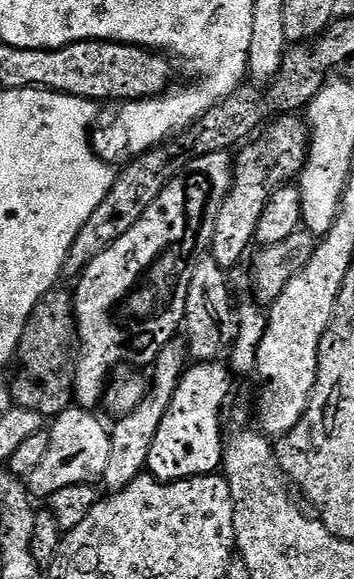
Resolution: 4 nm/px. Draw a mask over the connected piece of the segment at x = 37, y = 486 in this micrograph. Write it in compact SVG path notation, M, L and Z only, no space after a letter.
M77 404L57 415L54 427L49 427L50 439L42 459L34 466L34 471L24 478L24 485L35 499L48 500L60 488L72 488L76 484L98 484L108 468L110 452L110 430L89 409Z

